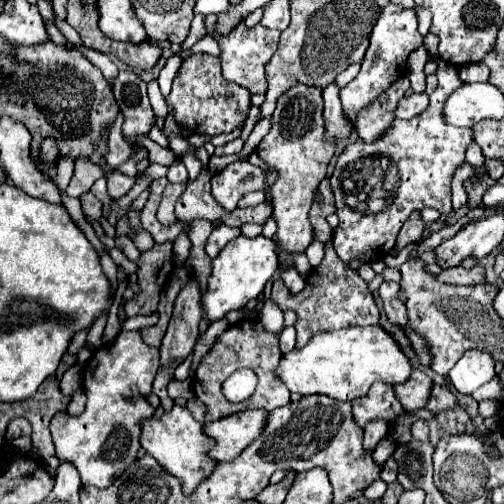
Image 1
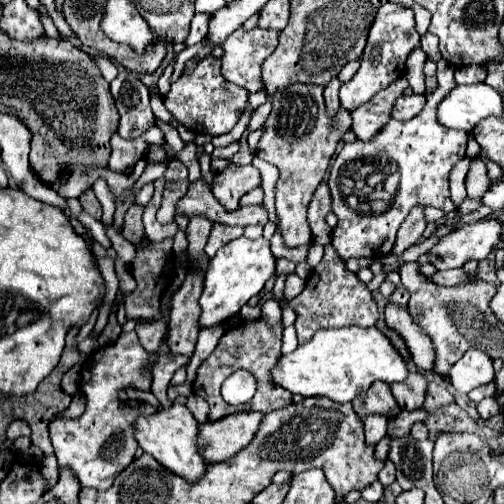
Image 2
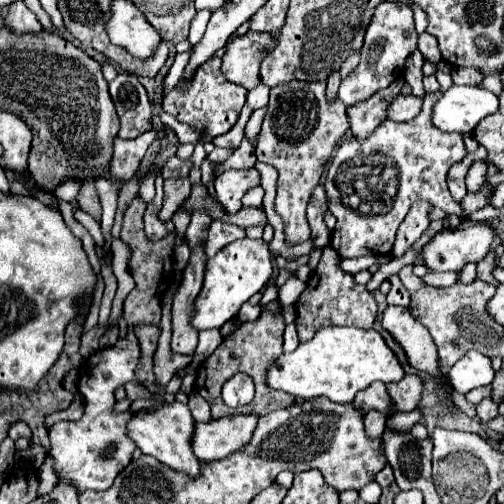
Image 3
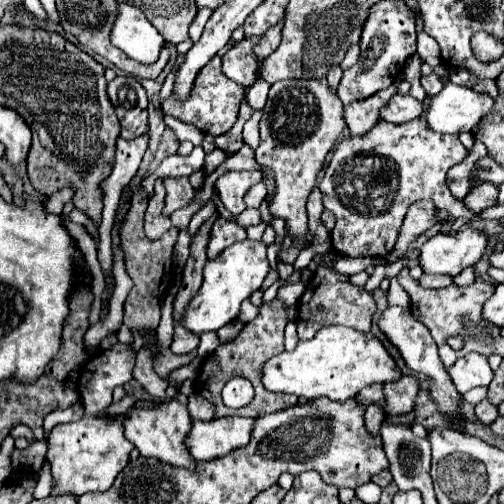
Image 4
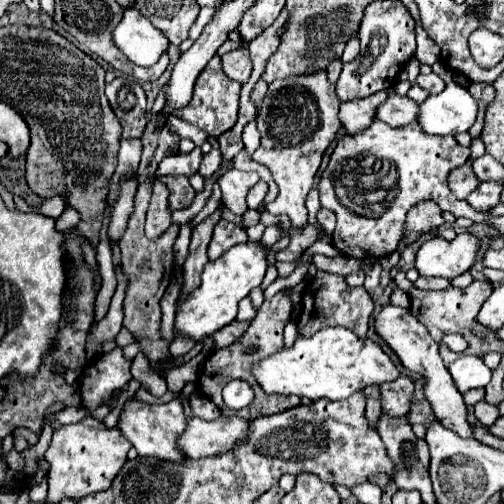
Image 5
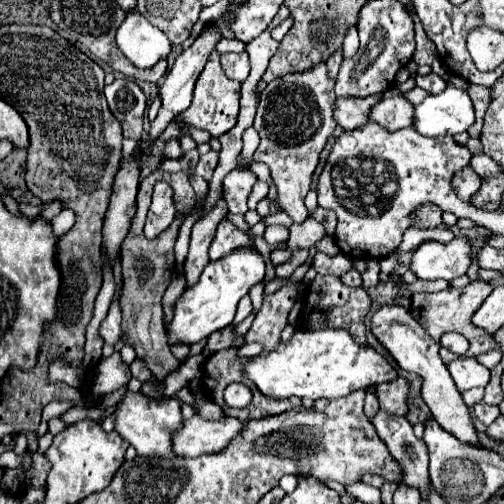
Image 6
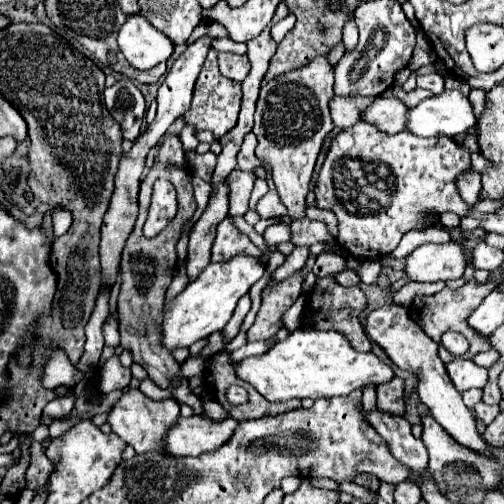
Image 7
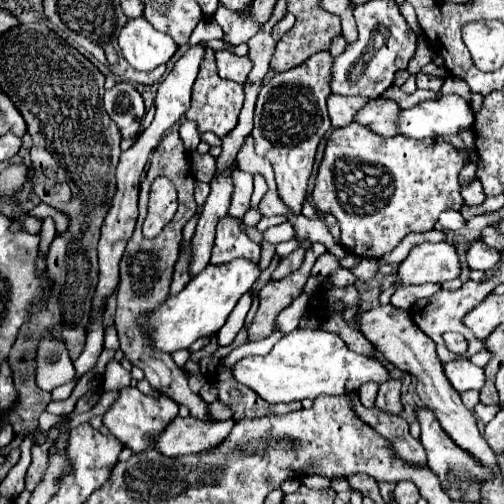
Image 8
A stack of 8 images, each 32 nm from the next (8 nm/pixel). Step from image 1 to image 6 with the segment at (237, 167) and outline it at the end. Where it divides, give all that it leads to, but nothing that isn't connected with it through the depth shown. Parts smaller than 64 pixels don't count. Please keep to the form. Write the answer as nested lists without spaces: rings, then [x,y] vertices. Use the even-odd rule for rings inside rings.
[[[232,170],[228,176],[224,176],[222,192],[224,192],[224,200],[228,204],[228,210],[232,214],[244,214],[248,210],[246,198],[248,198],[252,186],[256,184],[256,180],[258,180],[258,176],[250,170]]]

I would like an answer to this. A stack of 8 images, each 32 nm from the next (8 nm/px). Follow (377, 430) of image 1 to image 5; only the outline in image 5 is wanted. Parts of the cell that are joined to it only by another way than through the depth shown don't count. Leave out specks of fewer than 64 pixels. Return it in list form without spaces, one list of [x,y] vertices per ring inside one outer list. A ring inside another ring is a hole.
[[[368,400],[366,402],[366,418],[368,418],[368,424],[372,426],[372,430],[376,430],[376,422],[380,420],[380,414],[382,414],[380,402],[378,400]]]

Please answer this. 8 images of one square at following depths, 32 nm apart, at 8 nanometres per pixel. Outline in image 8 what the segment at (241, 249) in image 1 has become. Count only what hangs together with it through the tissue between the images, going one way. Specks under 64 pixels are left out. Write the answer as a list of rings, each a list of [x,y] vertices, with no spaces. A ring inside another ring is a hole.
[[[236,258],[228,264],[208,264],[196,278],[188,282],[188,286],[180,294],[170,296],[156,312],[140,318],[138,324],[148,336],[152,336],[152,346],[162,352],[172,354],[180,348],[190,348],[190,344],[198,338],[212,336],[226,324],[240,296],[250,292],[260,274],[260,266],[246,258]],[[148,326],[152,328],[152,332],[148,332]]]

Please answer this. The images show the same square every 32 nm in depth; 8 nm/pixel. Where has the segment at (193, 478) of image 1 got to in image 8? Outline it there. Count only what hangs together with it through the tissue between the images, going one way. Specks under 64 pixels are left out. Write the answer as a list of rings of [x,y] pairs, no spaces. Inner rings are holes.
[[[124,388],[120,390],[118,400],[110,406],[110,410],[104,414],[104,424],[108,426],[108,430],[126,446],[130,446],[136,454],[150,450],[152,448],[152,440],[156,436],[160,436],[166,426],[178,416],[178,404],[172,398],[152,398],[142,394],[138,388]]]

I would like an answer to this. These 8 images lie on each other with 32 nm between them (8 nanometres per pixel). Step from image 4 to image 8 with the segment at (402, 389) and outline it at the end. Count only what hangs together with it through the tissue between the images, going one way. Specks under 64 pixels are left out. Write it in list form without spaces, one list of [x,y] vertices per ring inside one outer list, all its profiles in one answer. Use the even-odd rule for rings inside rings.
[[[388,380],[384,384],[380,384],[378,390],[378,398],[376,398],[376,406],[384,412],[390,414],[400,414],[402,412],[402,382],[400,380]]]

